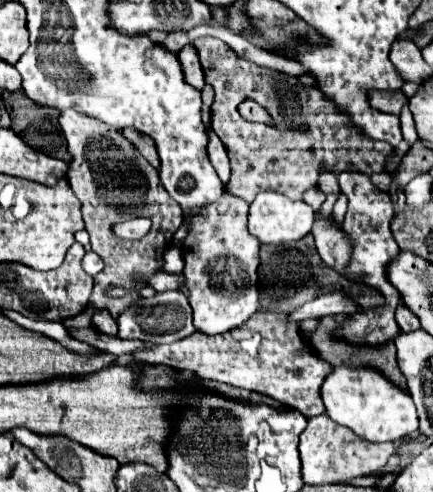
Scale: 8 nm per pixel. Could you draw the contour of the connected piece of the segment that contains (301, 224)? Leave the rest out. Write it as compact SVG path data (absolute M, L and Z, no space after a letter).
M260 192L250 204L248 230L260 244L290 244L310 234L314 224L314 210L304 200L290 200L276 192Z

